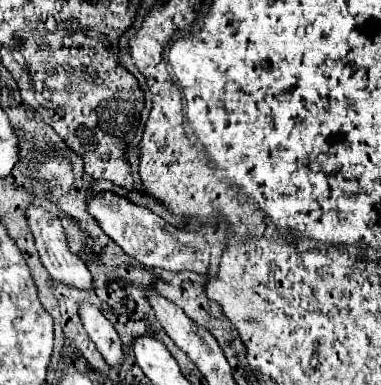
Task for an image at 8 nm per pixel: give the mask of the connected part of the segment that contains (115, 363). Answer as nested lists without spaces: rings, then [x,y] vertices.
[[[91,303],[79,305],[79,317],[83,321],[85,331],[89,333],[91,341],[97,345],[99,353],[107,361],[109,367],[119,367],[123,363],[123,347],[121,339],[111,325],[111,321]]]

